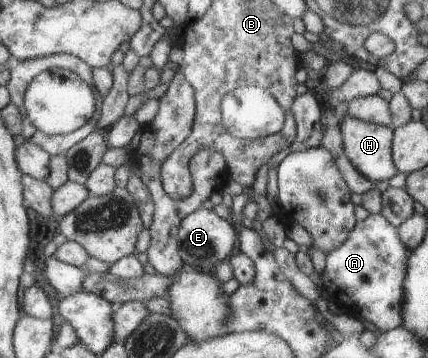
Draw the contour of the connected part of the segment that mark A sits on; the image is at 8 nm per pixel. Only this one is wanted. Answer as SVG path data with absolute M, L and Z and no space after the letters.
M368 215L362 221L356 221L346 240L332 252L325 254L324 270L319 272L322 290L328 300L334 302L346 315L370 322L382 332L392 330L400 325L400 308L404 300L402 282L406 276L406 260L411 251L400 242L397 227L388 224L382 215Z

